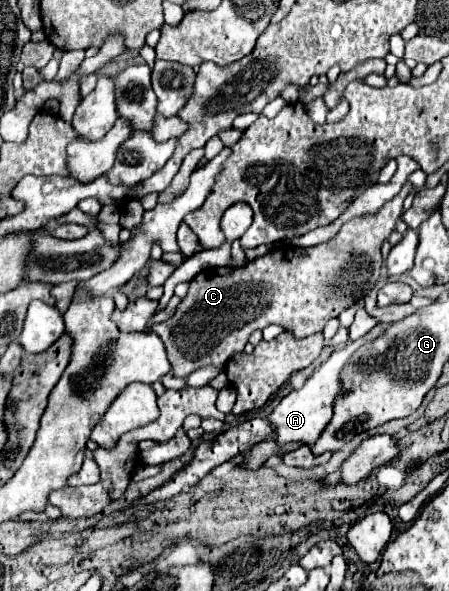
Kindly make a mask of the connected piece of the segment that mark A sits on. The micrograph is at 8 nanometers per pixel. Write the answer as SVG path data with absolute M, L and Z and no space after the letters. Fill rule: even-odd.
M379 324L365 338L349 342L349 346L343 348L343 350L335 350L331 354L331 358L319 370L313 372L313 376L303 384L303 388L289 392L281 400L281 404L267 416L269 424L275 428L275 442L277 444L289 444L289 442L301 442L305 446L313 446L315 444L315 440L319 438L319 434L323 432L323 428L327 426L327 422L333 416L333 400L335 400L335 394L341 390L341 384L339 384L339 372L341 372L341 368L347 364L349 356L359 346L363 346L365 342L375 340L377 336L381 336L385 332L385 328L387 328L387 324Z

